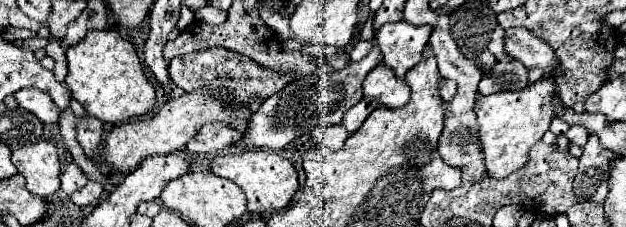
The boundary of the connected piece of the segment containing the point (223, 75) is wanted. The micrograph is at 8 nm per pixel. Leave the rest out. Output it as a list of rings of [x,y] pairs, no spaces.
[[[205,48],[205,50],[191,52],[191,54],[185,54],[185,56],[179,56],[179,58],[171,60],[169,76],[185,92],[205,88],[205,90],[211,90],[219,98],[229,96],[229,98],[245,104],[245,102],[265,100],[271,94],[283,90],[291,80],[295,80],[297,74],[295,72],[285,74],[285,72],[269,70],[265,66],[259,66],[255,60],[251,60],[243,54],[231,52],[227,48]]]

